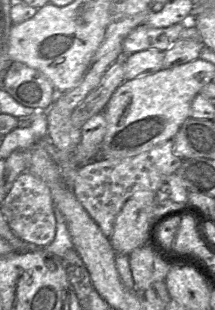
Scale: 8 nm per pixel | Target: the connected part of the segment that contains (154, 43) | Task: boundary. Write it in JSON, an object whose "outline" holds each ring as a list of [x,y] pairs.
{"outline":[[[193,17],[185,18],[181,23],[164,28],[152,28],[140,24],[133,29],[123,40],[123,55],[130,55],[135,52],[148,49],[167,50],[177,39],[184,27],[195,27]]]}

